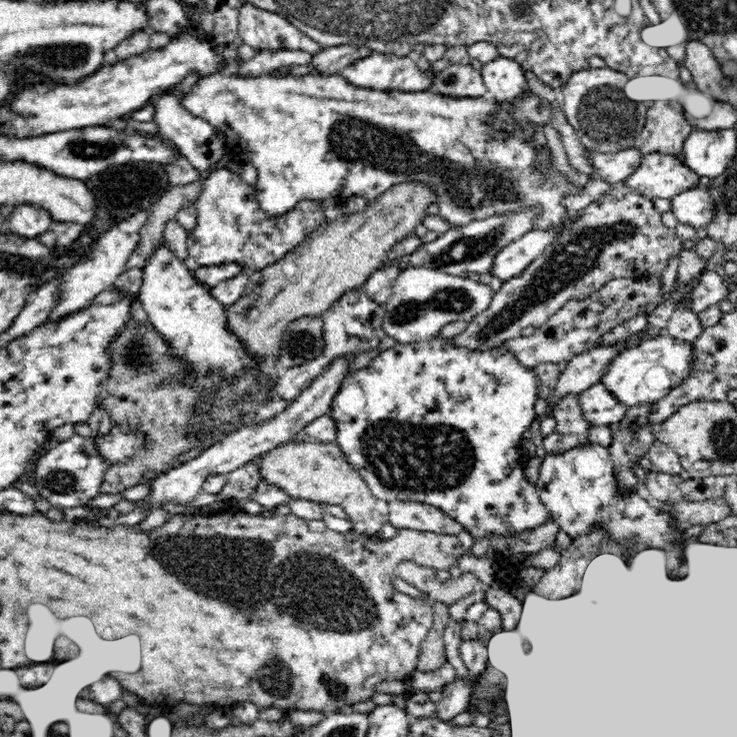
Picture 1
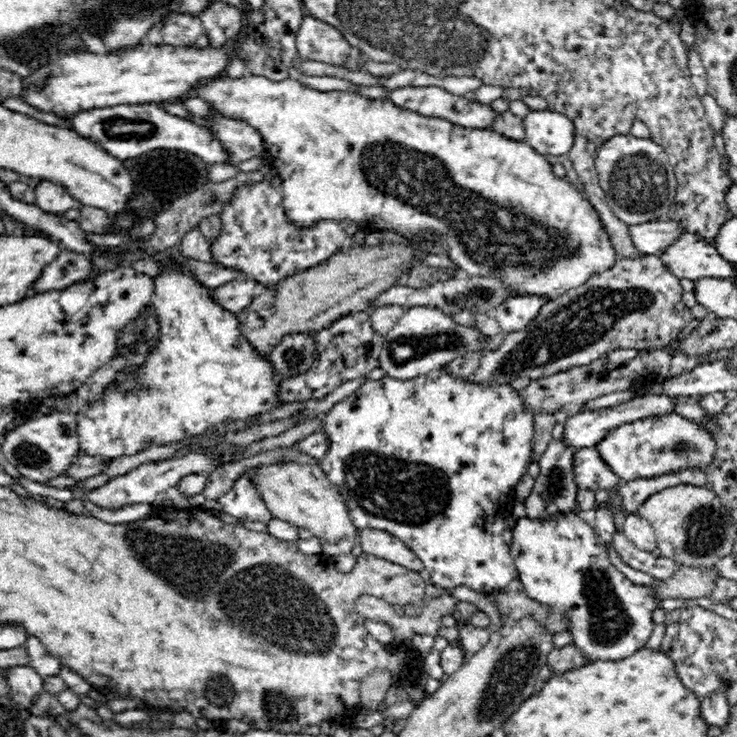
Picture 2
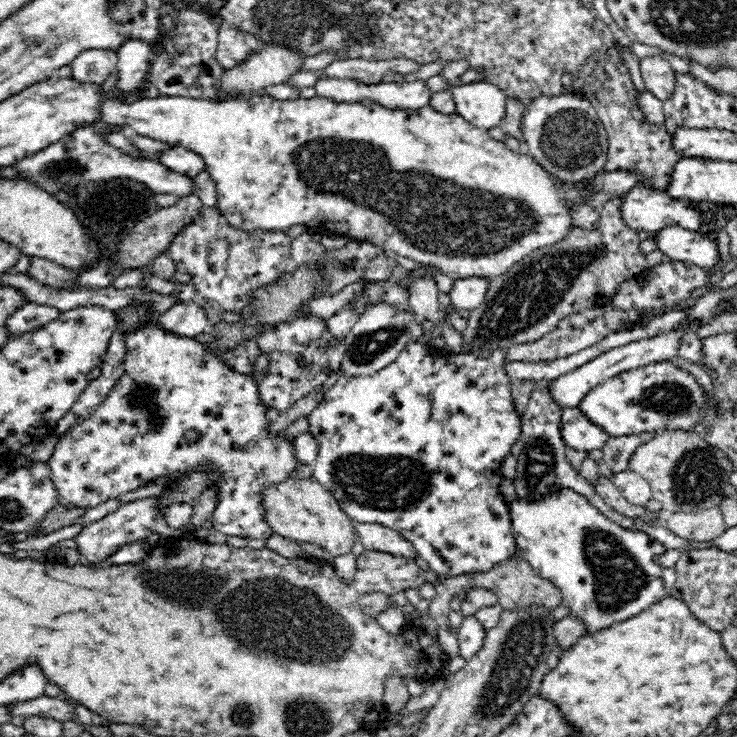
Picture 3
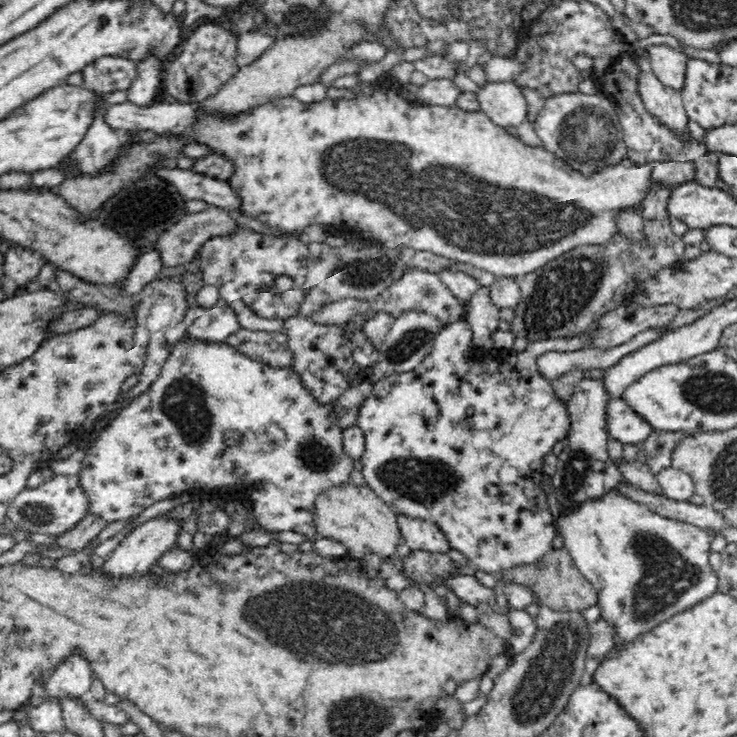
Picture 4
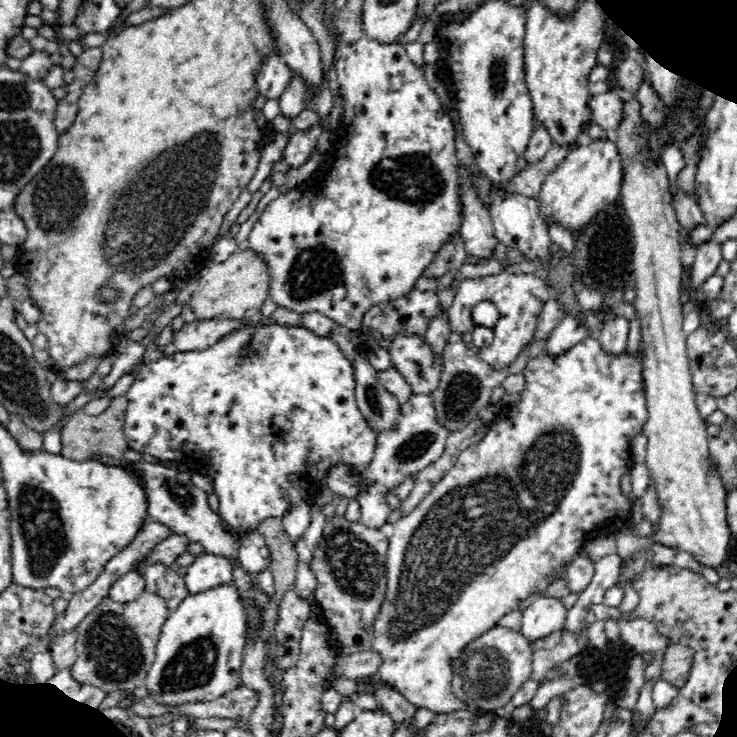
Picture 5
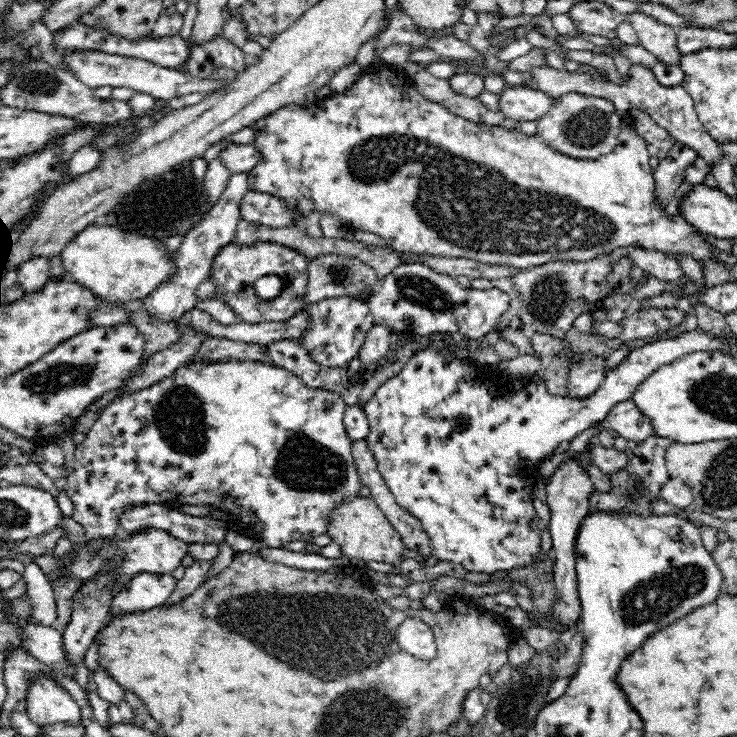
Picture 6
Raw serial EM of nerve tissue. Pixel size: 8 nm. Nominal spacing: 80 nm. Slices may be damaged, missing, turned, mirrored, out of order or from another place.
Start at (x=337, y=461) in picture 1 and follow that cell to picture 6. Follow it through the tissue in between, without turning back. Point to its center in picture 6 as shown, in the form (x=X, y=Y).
(x=363, y=532)

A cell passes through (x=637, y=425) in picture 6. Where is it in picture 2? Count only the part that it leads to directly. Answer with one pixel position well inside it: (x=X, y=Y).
(x=590, y=472)

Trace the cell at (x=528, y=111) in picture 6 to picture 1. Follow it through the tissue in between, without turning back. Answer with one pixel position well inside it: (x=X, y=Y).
(x=506, y=80)

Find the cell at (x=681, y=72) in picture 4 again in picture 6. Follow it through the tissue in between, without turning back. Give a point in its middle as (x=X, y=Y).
(x=659, y=39)

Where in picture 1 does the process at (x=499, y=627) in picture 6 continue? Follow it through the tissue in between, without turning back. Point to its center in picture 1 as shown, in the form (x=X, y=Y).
(x=220, y=609)

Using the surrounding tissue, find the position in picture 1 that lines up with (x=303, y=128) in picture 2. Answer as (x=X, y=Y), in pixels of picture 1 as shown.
(x=264, y=116)

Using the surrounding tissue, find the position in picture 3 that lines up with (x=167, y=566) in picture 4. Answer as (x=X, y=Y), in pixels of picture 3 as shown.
(x=124, y=564)

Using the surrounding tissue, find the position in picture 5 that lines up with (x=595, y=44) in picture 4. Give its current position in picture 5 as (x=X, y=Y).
(x=558, y=723)

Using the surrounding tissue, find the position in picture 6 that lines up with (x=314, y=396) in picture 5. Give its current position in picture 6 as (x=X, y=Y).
(x=417, y=405)

